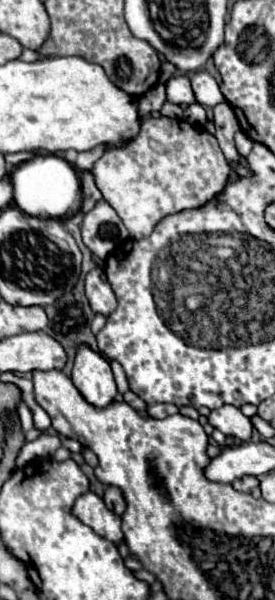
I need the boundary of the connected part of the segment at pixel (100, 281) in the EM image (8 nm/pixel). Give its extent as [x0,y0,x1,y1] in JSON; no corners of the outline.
[85,266,117,316]

